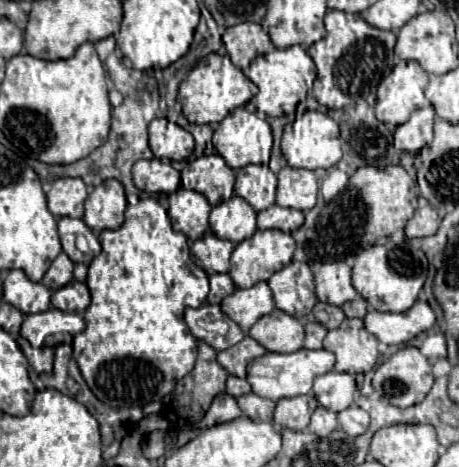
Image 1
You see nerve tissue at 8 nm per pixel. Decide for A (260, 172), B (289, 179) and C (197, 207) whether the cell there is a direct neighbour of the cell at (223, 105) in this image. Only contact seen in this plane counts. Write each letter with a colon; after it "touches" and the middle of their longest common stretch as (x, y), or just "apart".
A: apart
B: apart
C: apart

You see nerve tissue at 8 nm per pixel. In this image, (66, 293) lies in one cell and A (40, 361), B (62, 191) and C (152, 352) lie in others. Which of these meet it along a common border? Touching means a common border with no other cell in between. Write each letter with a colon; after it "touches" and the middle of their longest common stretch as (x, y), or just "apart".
A: apart
B: apart
C: touches (89, 296)

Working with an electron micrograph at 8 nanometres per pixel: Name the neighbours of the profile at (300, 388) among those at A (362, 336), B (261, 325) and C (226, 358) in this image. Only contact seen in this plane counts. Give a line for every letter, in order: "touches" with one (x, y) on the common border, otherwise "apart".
A: touches (331, 354)
B: touches (285, 352)
C: touches (251, 361)

